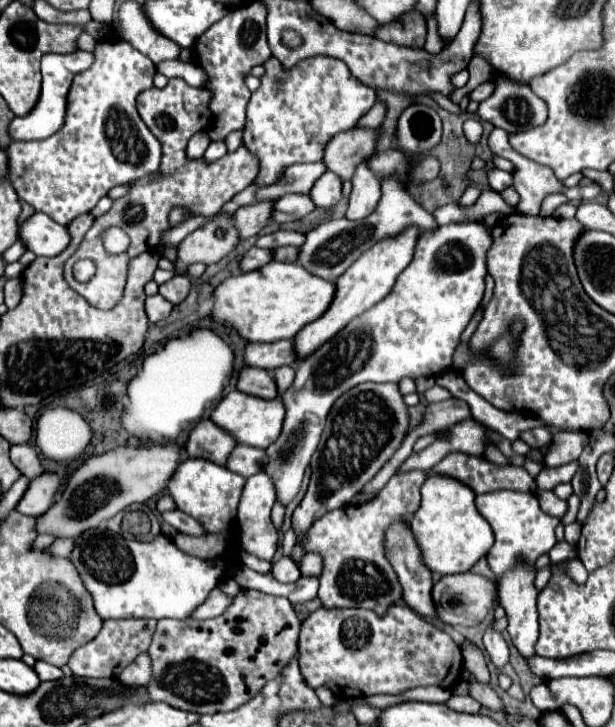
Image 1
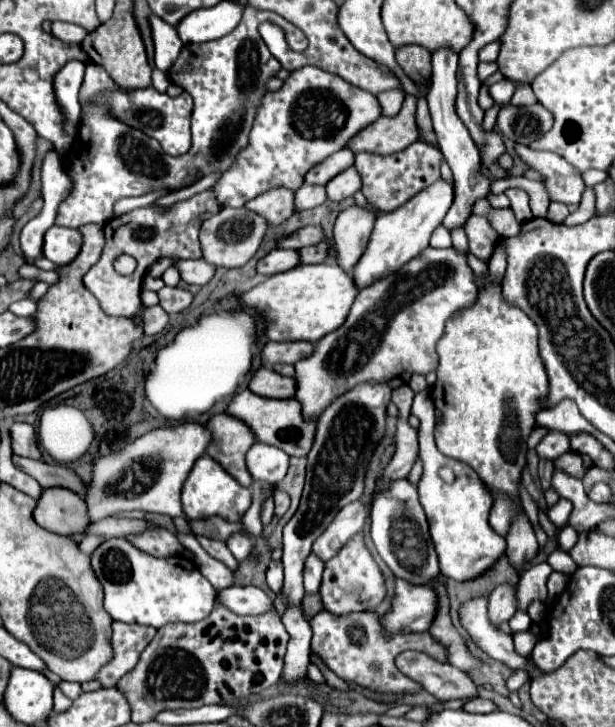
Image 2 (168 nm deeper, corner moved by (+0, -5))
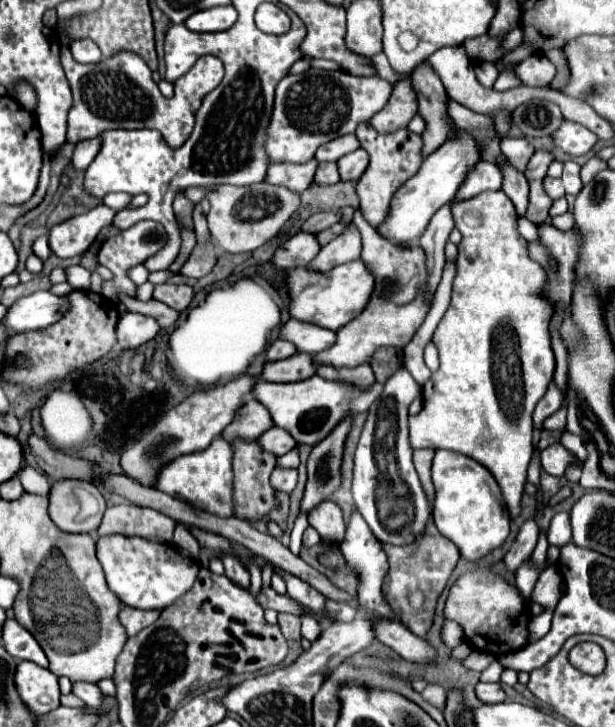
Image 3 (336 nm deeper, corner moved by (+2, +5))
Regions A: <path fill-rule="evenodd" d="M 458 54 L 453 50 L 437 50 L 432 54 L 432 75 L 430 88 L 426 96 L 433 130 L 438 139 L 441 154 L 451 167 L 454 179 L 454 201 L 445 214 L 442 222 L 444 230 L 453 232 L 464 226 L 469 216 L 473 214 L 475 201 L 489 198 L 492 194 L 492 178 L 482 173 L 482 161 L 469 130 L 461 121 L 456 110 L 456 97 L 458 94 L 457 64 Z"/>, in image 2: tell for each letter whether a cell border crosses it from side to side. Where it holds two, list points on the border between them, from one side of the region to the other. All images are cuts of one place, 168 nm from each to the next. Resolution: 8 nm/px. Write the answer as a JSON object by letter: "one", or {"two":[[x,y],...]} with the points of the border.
{"A":"one"}

